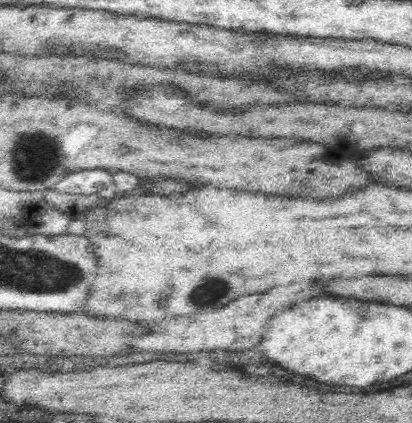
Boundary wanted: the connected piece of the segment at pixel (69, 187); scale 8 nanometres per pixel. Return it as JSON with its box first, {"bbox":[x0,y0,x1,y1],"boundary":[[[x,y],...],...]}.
{"bbox":[49,169,119,203],"boundary":[[[107,169],[79,171],[53,184],[49,191],[69,196],[96,194],[101,203],[109,202],[119,195],[113,177]]]}

